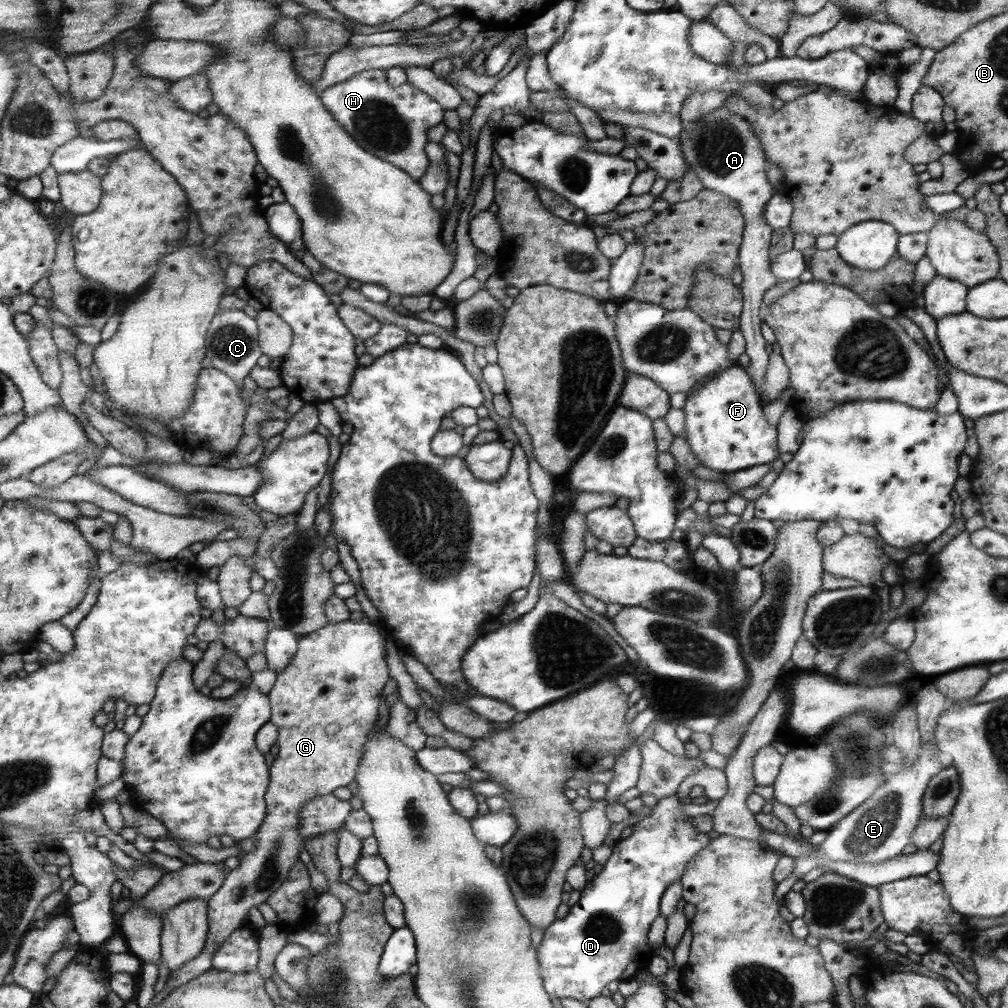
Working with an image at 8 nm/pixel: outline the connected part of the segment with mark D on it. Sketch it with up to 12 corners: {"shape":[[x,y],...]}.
{"shape":[[677,795],[544,930],[546,992],[582,1004],[655,954],[662,896],[709,846]]}

